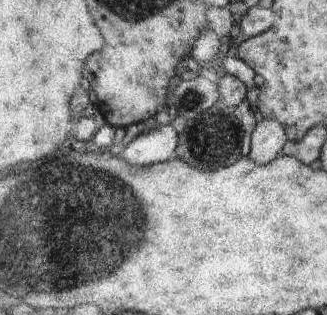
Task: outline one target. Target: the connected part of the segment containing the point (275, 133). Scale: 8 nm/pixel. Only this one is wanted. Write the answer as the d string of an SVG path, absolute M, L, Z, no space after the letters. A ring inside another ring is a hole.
M261 118L254 128L248 156L256 165L269 164L280 156L285 142L282 126L276 120Z

